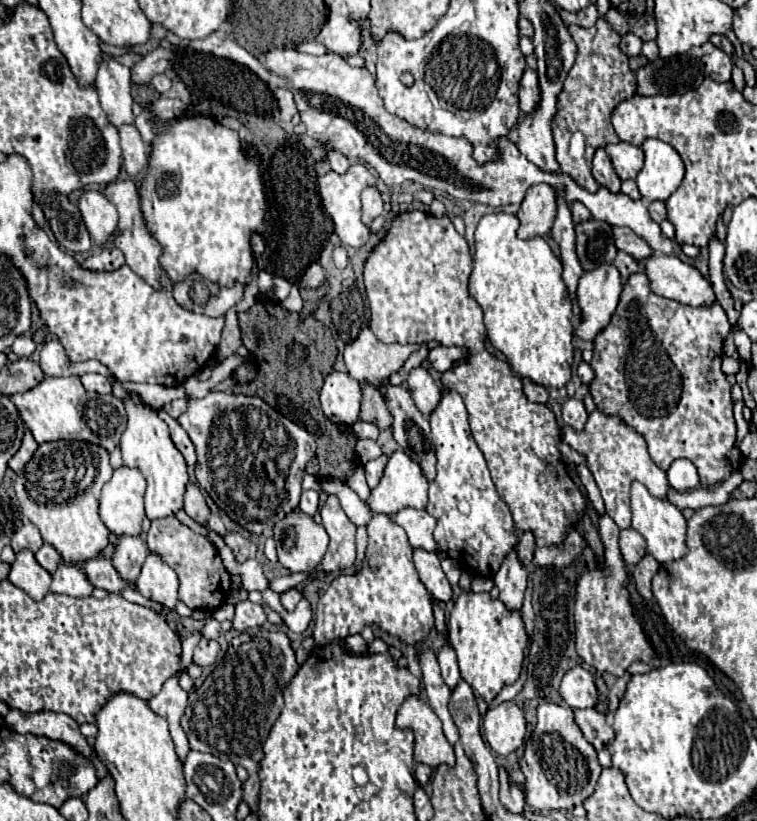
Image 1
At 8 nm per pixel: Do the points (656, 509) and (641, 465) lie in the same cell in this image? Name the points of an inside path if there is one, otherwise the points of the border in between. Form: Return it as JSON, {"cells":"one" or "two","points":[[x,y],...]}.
{"cells":"two","points":[[631,527],[630,490],[631,485],[635,481],[644,484],[654,498],[667,499]]}

